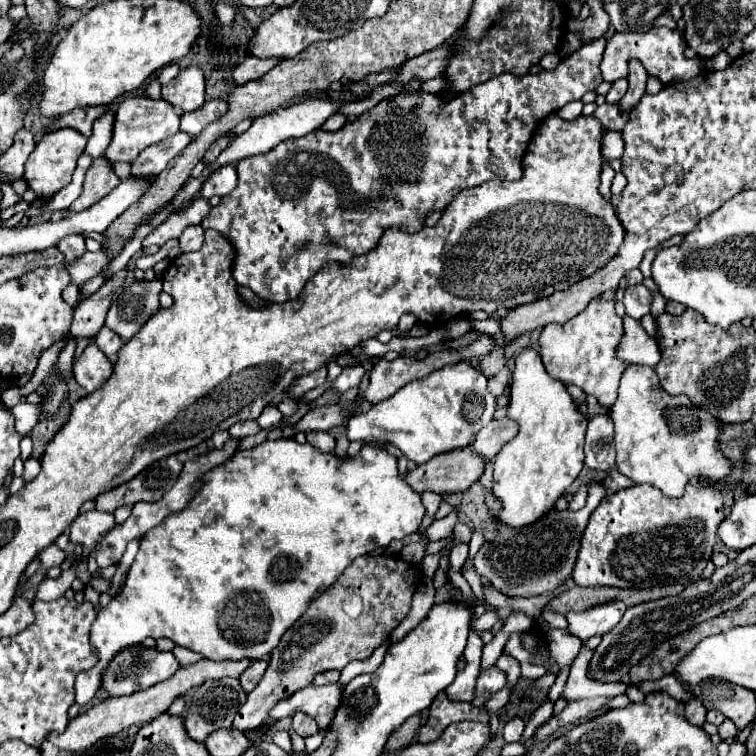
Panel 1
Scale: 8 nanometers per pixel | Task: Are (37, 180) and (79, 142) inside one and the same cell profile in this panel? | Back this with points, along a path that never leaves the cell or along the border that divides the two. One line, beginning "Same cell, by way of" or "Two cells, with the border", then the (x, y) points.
Same cell, by way of (51, 175)

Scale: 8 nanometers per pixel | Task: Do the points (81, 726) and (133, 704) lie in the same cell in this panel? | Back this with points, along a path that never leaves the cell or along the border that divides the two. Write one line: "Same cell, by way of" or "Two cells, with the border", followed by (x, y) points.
Same cell, by way of (107, 714)

